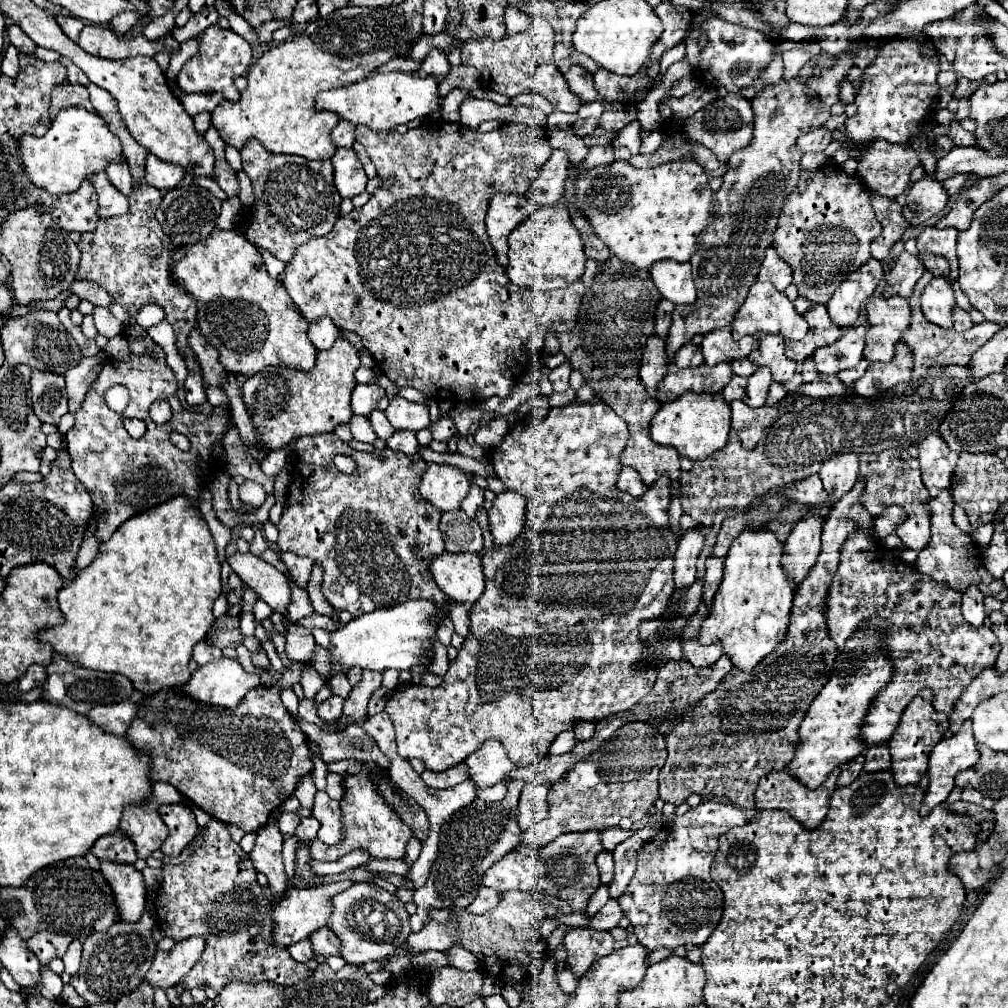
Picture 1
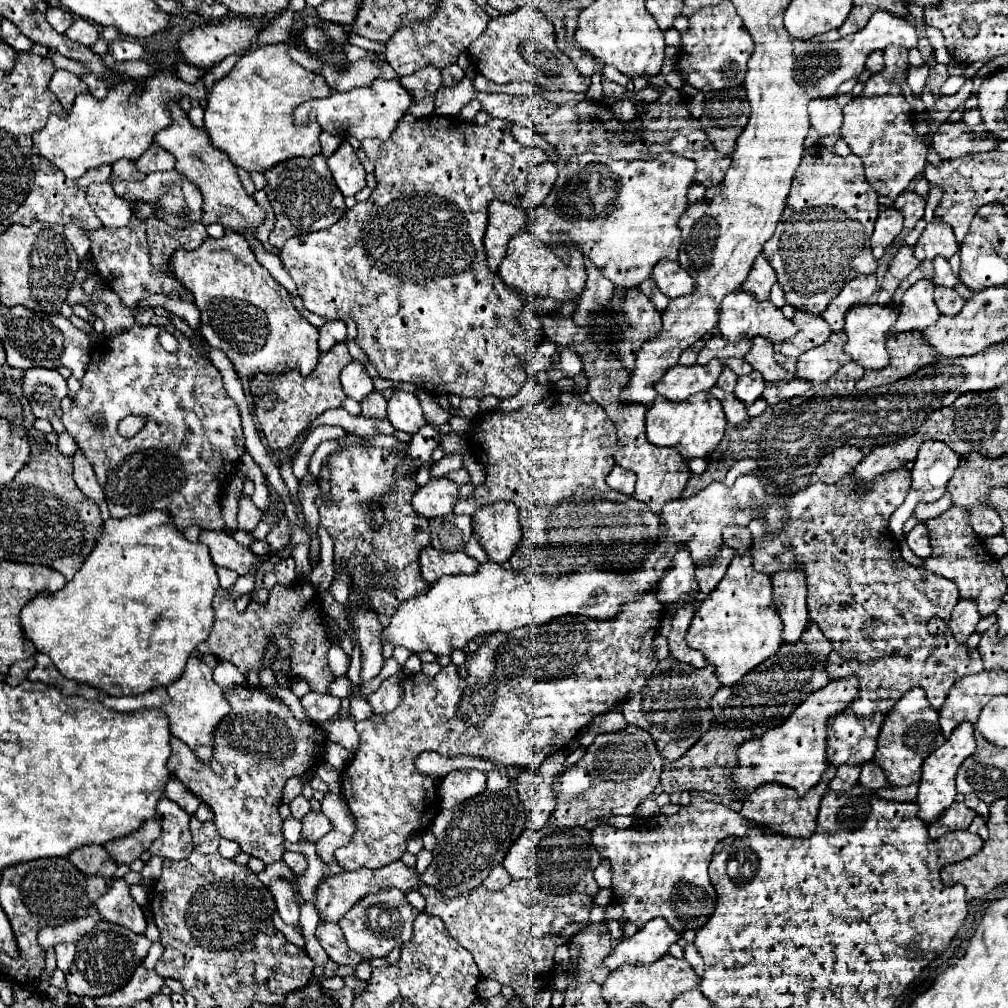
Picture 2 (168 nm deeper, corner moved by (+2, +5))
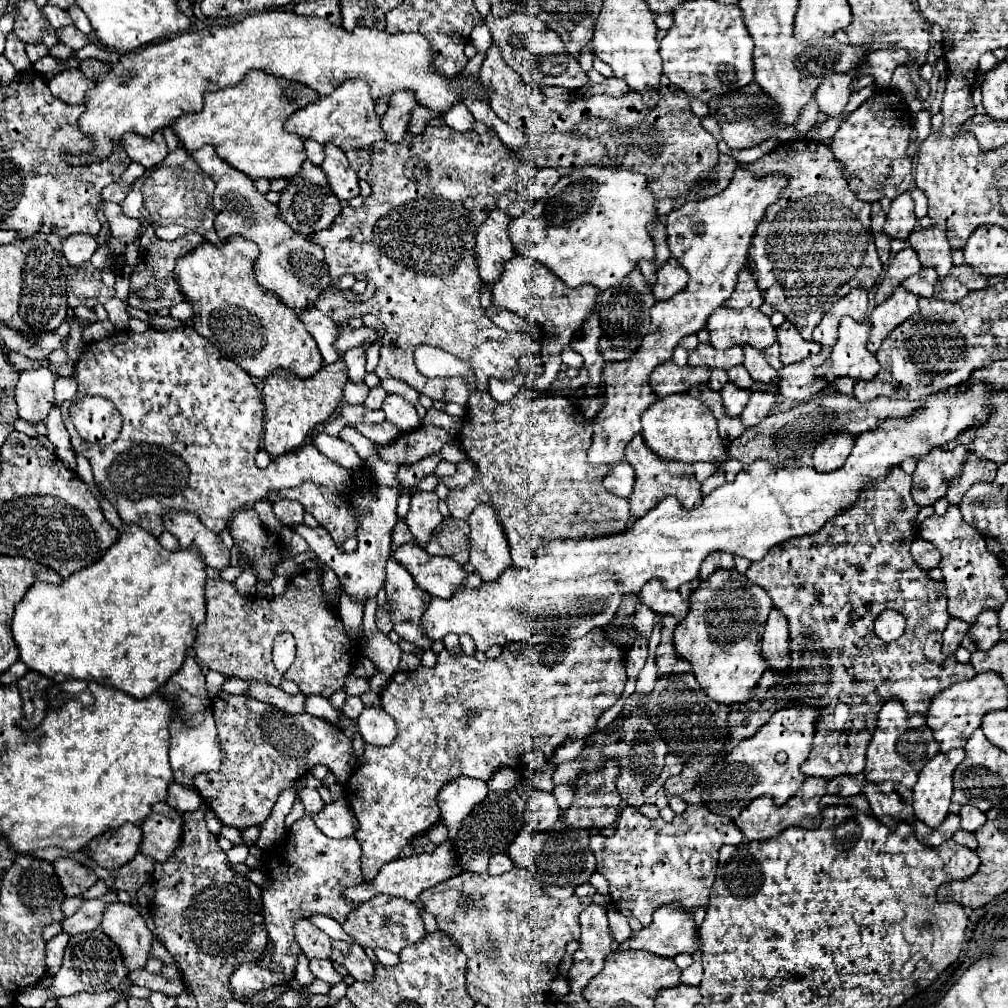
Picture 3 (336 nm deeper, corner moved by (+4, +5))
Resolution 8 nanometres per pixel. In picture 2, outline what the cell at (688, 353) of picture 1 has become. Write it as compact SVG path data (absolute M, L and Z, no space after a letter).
M703 339L695 341L691 347L687 347L687 349L681 353L679 363L681 363L681 365L695 365L695 363L697 363L697 353L703 349L703 345L705 345Z

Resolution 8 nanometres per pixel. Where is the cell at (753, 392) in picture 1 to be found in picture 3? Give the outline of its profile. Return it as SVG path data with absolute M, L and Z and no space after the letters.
M727 383L727 385L721 389L725 413L727 413L729 417L737 417L737 415L743 411L743 407L747 405L749 395L751 395L751 391L745 391L745 389L735 387L733 383Z

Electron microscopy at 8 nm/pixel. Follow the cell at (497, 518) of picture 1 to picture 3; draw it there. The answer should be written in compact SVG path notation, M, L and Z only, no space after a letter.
M479 505L467 519L471 527L471 565L481 581L495 581L509 565L509 545L497 513L489 505Z

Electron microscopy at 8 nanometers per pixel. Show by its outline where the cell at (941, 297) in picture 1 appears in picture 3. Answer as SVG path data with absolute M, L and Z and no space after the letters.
M901 285L893 291L893 295L877 305L869 317L871 323L871 335L869 335L869 345L867 349L875 353L881 345L881 341L897 327L901 325L907 317L919 313L919 297L905 291Z

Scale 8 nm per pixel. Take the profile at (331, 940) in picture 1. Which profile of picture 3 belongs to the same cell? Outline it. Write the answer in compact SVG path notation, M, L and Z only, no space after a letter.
M333 941L333 953L331 961L343 965L355 981L369 983L373 981L373 963L365 955L365 951L359 945L349 945L345 941Z

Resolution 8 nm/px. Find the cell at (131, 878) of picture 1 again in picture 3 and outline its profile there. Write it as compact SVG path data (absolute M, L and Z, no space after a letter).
M113 903L103 913L101 929L119 947L127 971L143 969L151 951L153 933L133 905Z

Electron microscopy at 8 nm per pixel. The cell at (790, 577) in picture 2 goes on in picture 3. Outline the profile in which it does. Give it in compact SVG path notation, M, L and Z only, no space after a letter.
M771 609L769 619L765 623L765 633L761 639L763 647L761 653L767 661L767 669L771 671L785 671L789 667L789 629L787 629L787 619L781 615L779 609Z

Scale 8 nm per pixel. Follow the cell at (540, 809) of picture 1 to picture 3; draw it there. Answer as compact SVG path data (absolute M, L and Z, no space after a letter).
M529 791L529 805L525 811L525 821L533 831L551 831L559 819L559 807L553 793Z

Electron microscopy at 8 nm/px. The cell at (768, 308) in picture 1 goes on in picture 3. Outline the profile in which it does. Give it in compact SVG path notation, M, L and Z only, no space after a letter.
M719 307L709 317L707 331L711 335L709 343L715 345L715 349L729 349L733 345L767 349L777 341L777 331L759 309Z

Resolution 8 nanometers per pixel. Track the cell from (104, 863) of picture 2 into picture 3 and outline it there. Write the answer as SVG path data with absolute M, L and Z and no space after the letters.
M59 857L53 863L53 869L61 881L61 887L65 889L65 897L79 897L91 885L97 883L97 875L91 875L89 867L73 863L71 859L65 857Z

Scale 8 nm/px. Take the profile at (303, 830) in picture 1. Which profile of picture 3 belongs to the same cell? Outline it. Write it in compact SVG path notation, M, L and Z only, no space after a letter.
M339 799L333 801L331 805L323 807L321 813L315 815L315 825L333 839L345 839L345 837L353 837L355 829L357 829L357 819L353 817L347 799Z

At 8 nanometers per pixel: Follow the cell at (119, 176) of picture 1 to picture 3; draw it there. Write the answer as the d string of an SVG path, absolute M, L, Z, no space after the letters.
M177 147L165 157L163 165L147 171L135 181L121 207L127 217L139 219L145 227L153 227L155 235L163 241L175 241L185 233L197 231L205 237L205 241L219 245L223 241L213 229L213 189L213 179L209 179L209 175L195 165L195 161L185 153L185 149Z

